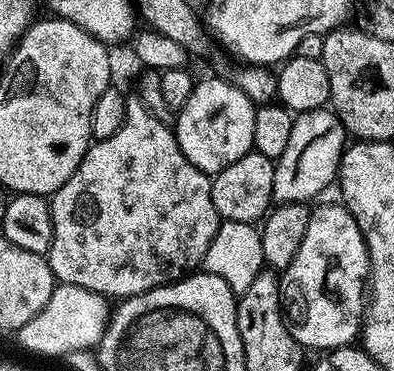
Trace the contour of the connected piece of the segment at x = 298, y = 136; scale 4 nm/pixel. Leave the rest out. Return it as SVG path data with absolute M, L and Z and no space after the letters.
M324 106L300 112L291 125L287 149L275 160L273 168L273 203L308 204L320 191L334 186L341 166L341 153L347 146L347 132L341 120Z

